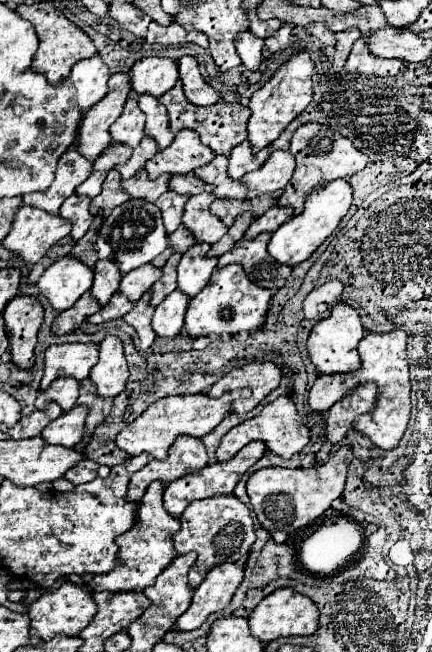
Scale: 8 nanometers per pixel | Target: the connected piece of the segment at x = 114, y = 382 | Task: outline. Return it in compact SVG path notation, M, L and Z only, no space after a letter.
M105 336L99 344L99 362L93 366L89 378L97 386L101 398L115 398L125 390L129 368L119 336Z

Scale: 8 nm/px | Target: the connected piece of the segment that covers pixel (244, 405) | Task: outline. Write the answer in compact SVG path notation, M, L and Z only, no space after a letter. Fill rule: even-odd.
M251 362L241 368L231 370L219 382L213 384L209 396L219 398L229 390L249 390L249 396L241 396L233 402L233 412L247 414L253 410L269 392L273 392L281 382L281 368L273 362Z

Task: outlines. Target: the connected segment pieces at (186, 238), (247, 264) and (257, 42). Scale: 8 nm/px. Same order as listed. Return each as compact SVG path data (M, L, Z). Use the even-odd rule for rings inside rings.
M183 224L175 232L169 234L169 250L171 250L171 254L175 254L175 252L181 252L183 254L193 244L195 244L195 238L193 238L191 232L187 232L187 228Z
M263 232L253 240L241 238L233 250L223 254L219 258L217 268L223 268L227 264L243 264L247 276L261 288L279 290L285 284L285 278L291 274L291 266L279 264L271 254L267 252L269 234Z
M249 30L241 32L237 38L235 38L235 48L237 48L237 54L241 58L241 62L249 68L249 70L257 70L263 56L261 56L261 50L263 50L263 38L255 38Z

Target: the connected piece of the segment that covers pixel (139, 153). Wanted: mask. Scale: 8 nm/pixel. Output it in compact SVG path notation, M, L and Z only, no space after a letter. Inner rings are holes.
M145 136L145 138L141 140L141 144L133 150L131 158L129 158L125 164L119 164L117 170L121 172L123 180L127 180L127 178L135 176L135 172L141 170L141 168L145 166L145 162L151 160L155 154L157 154L157 144L155 144L155 140L151 140L149 136Z

